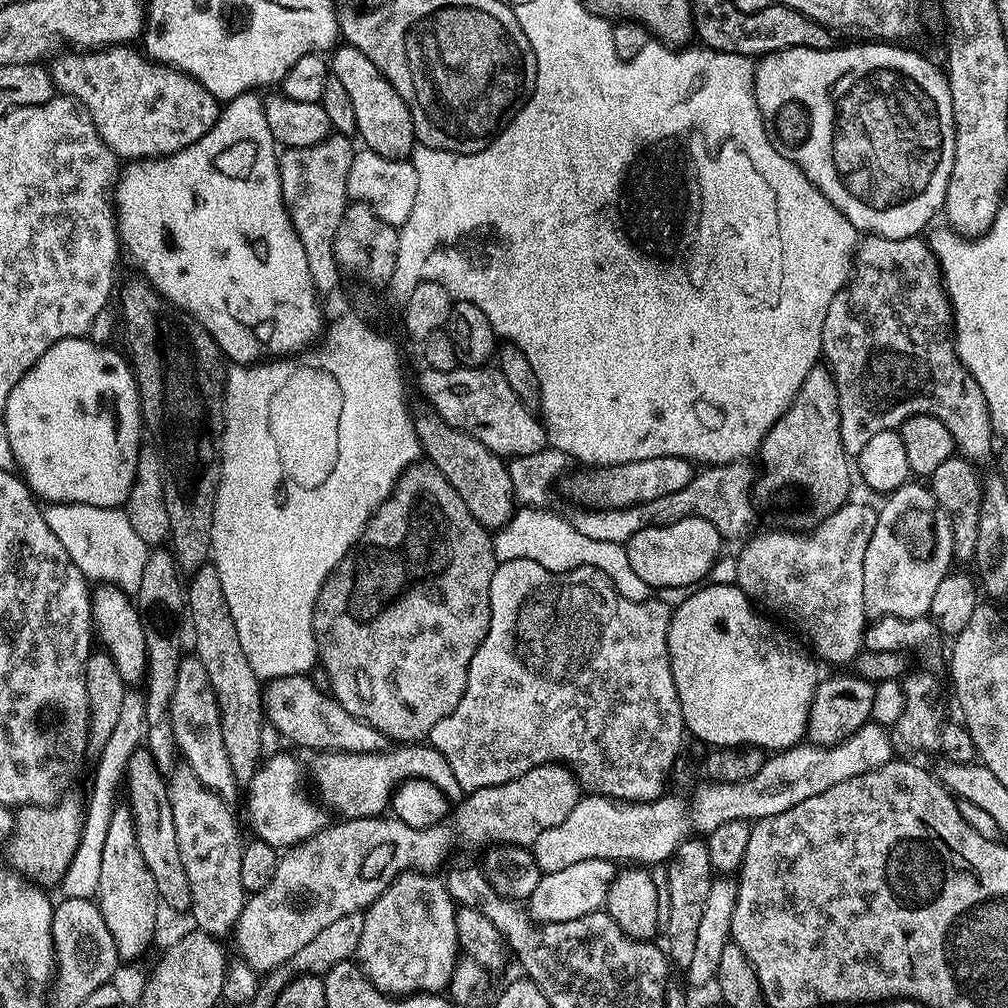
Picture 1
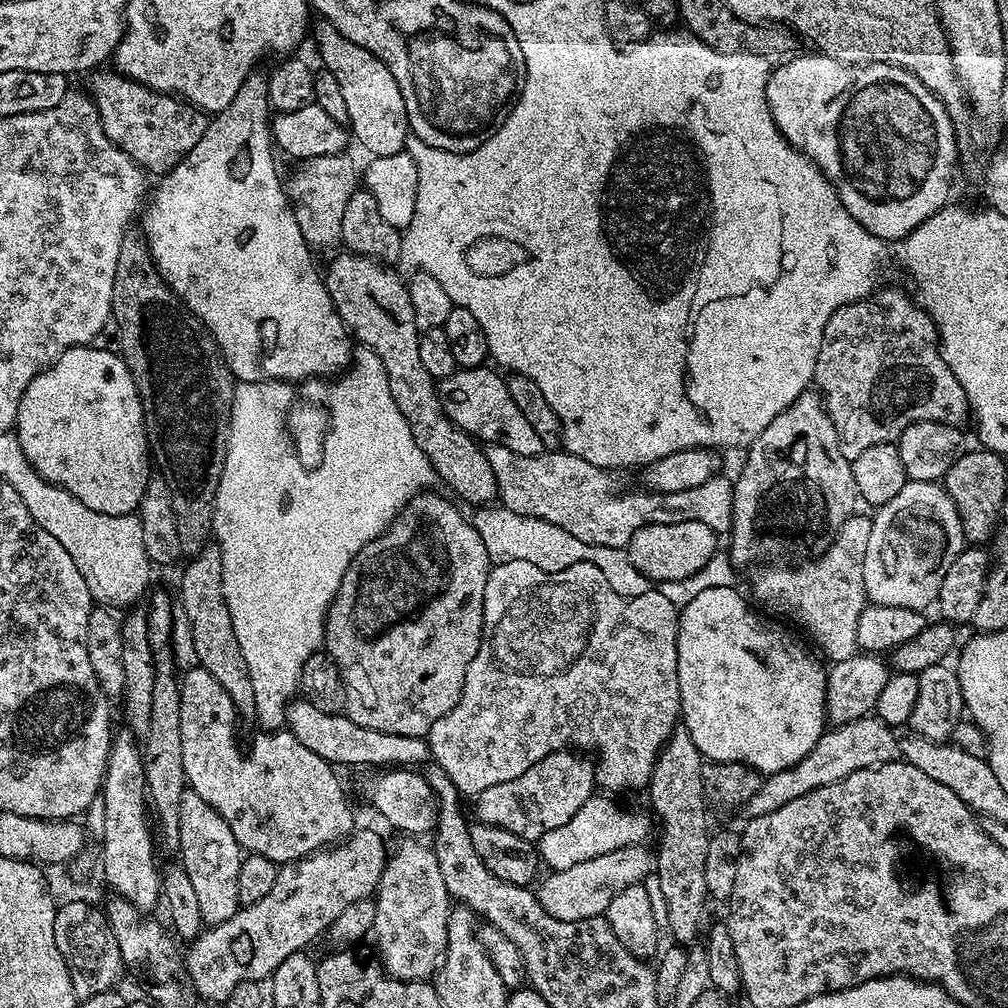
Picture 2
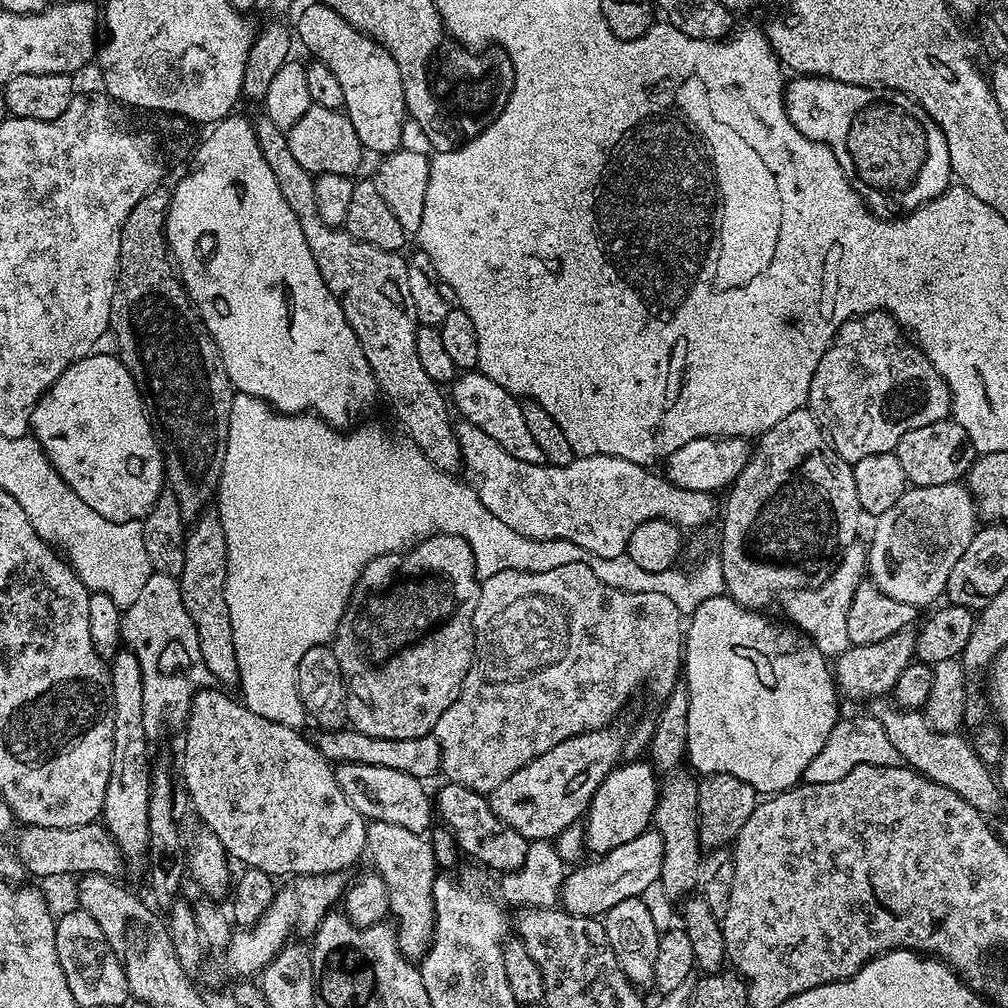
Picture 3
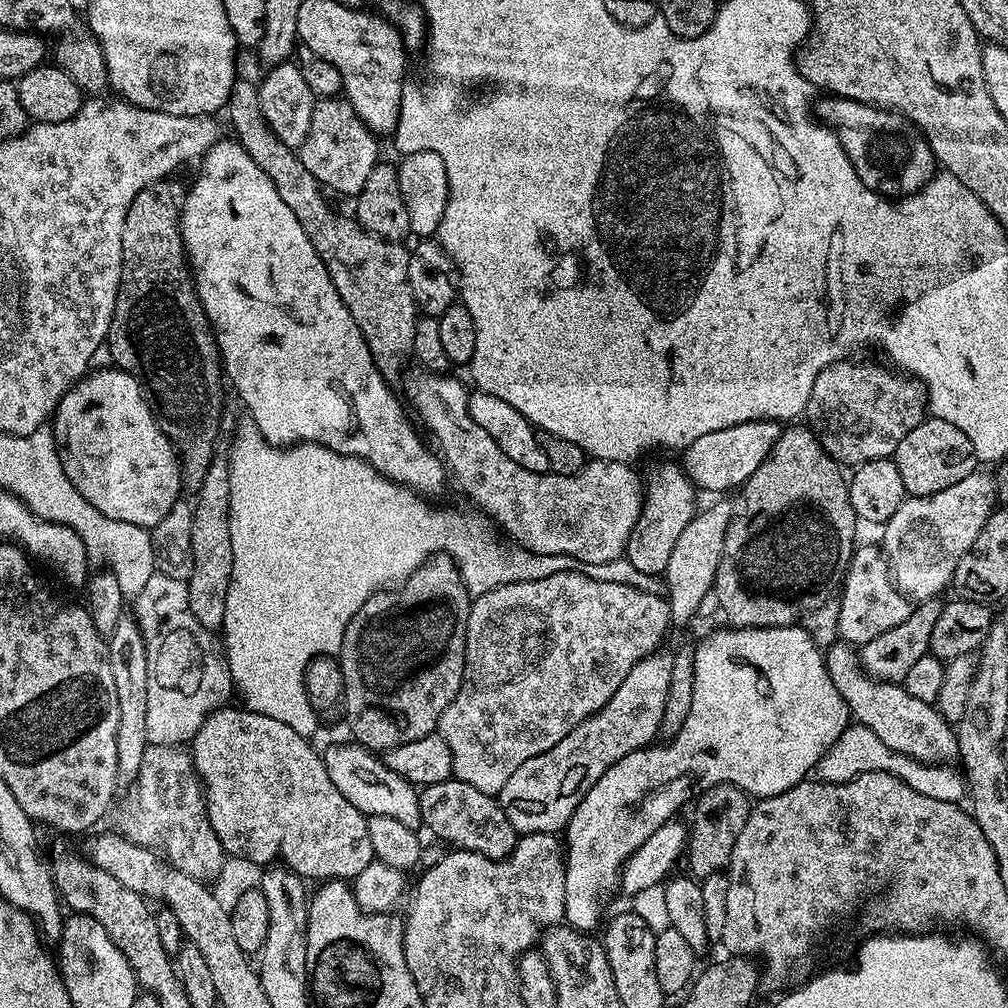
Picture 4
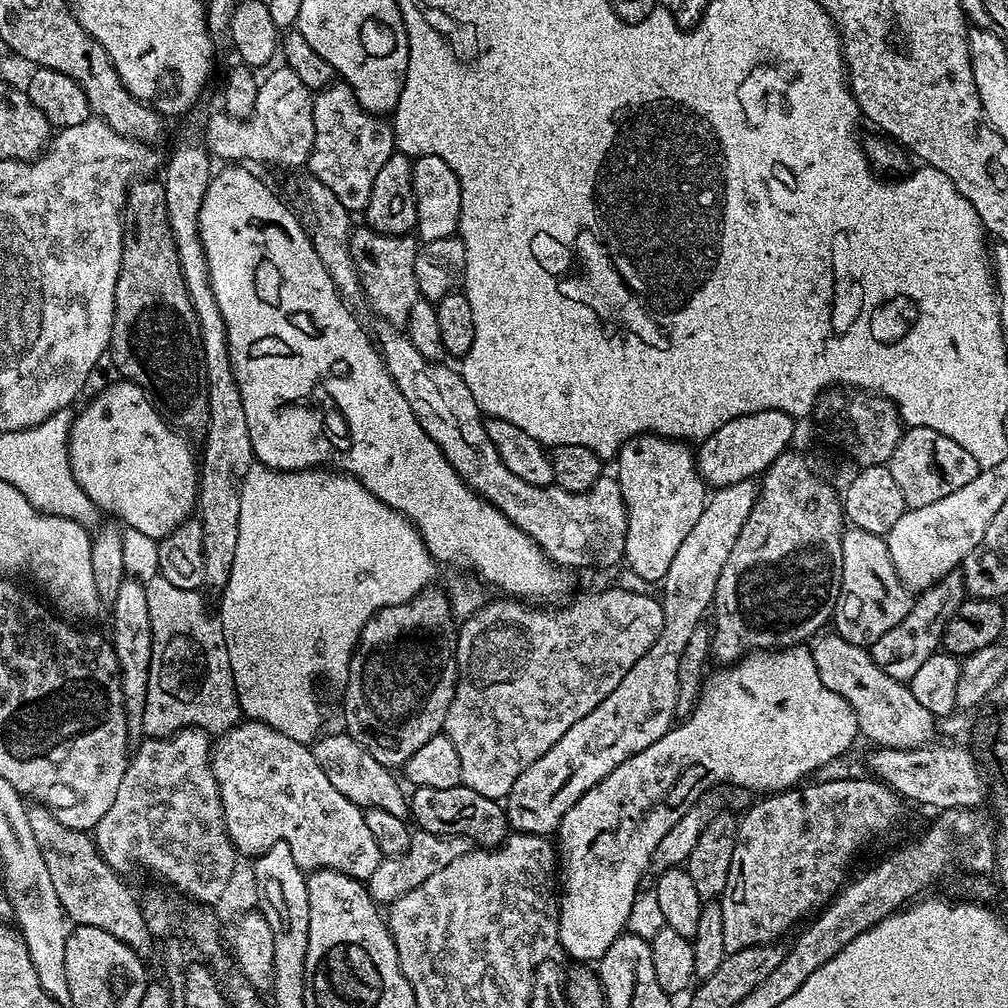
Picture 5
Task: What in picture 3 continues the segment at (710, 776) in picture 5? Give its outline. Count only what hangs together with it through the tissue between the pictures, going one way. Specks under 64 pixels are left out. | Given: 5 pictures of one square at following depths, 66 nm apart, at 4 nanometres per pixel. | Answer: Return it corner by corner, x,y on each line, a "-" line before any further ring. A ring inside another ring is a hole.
727,594
702,602
691,612
689,620
692,621
689,624
687,621
686,624
682,653
682,683
690,698
686,760
691,771
701,777
714,774
734,774
734,778
742,778
742,782
754,786
754,790
758,794
775,794
785,792
788,788
795,788
803,781
806,766
810,766
810,762
814,762
818,750
822,750
822,746
826,746
826,738
830,738
830,730
834,730
837,720
841,719
842,711
840,712
841,701
838,699
838,689
829,657
821,654
812,644
812,639
804,635
799,628
788,622
779,624
776,620
767,620
764,615
763,611
743,608
-
640,758
633,760
636,760
633,764
621,763
613,768
588,803
582,827
584,846
589,853
608,853
622,846
622,842
630,842
649,831
650,821
656,814
656,801
660,798
658,776
651,763
644,761
643,764

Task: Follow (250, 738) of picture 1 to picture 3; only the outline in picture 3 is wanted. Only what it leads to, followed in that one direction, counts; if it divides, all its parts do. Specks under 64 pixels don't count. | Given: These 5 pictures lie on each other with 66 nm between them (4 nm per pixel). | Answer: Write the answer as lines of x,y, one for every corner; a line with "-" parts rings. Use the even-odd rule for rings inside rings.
205,510
196,517
194,523
187,529
186,539
184,542
184,565
182,566
182,574
178,577
181,588
182,603
186,608
187,614
190,614
190,619
194,622
194,626
198,630
198,641
202,646
202,660
206,662
206,666
212,674
213,681
220,686
228,686
224,684
232,684
232,686
239,685
240,674
238,672
238,654
234,654
234,630
230,630
230,609
226,606
226,534
222,530
222,522
220,521
220,513
216,510

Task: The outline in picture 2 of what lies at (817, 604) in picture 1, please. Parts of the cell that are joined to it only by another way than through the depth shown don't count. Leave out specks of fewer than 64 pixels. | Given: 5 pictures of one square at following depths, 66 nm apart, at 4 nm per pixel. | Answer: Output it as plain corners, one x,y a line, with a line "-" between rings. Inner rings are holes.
853,514
832,540
832,545
815,558
795,566
760,566
752,580
751,599
776,616
793,620
802,631
829,656
829,661
845,660
857,655
858,614
866,606
862,566
866,562
866,545
870,542
871,519

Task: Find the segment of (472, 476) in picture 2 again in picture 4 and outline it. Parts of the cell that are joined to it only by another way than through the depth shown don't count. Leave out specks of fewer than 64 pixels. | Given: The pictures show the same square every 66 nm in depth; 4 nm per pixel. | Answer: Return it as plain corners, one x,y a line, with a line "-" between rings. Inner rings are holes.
237,79
226,105
227,112
236,131
233,132
235,139
251,154
254,162
262,166
266,178
274,182
274,190
278,190
282,202
286,202
286,206
294,210
294,218
302,222
302,230
306,230
318,258
322,258
334,282
334,290
338,290
342,302
350,310
350,318
358,322
358,330
362,330
378,370
385,380
399,381
400,367
412,356
414,326
418,319
416,299
408,281
409,249
403,243
383,240
381,236
367,232
351,215
335,216
328,209
322,186
314,174
302,166
299,151
286,146
286,142
270,130
262,114
260,86
255,79

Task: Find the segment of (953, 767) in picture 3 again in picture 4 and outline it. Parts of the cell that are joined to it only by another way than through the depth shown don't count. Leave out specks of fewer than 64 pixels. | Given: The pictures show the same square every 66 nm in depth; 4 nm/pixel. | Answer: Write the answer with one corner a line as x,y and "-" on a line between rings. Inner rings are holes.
837,642
827,649
824,657
824,665
828,667
830,682
842,694
842,698
848,703
848,710
851,719
855,723
866,726
890,746
890,750
898,750
898,754
906,754
923,764
946,764
951,765
960,755
958,748
958,738
955,731
950,727
948,721
942,718
939,708
921,702
919,698
914,698
900,684
885,684
882,680
876,680
868,675
858,663
858,652
851,644

